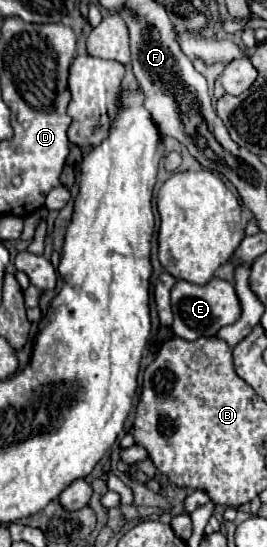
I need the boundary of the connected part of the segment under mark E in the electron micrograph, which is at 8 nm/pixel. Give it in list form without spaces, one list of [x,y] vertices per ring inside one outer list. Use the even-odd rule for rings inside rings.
[[[213,278],[205,286],[197,286],[187,280],[179,280],[171,290],[171,304],[173,304],[173,332],[183,340],[197,340],[201,336],[215,336],[219,328],[233,324],[241,316],[239,298],[235,294],[235,288],[227,280]]]

